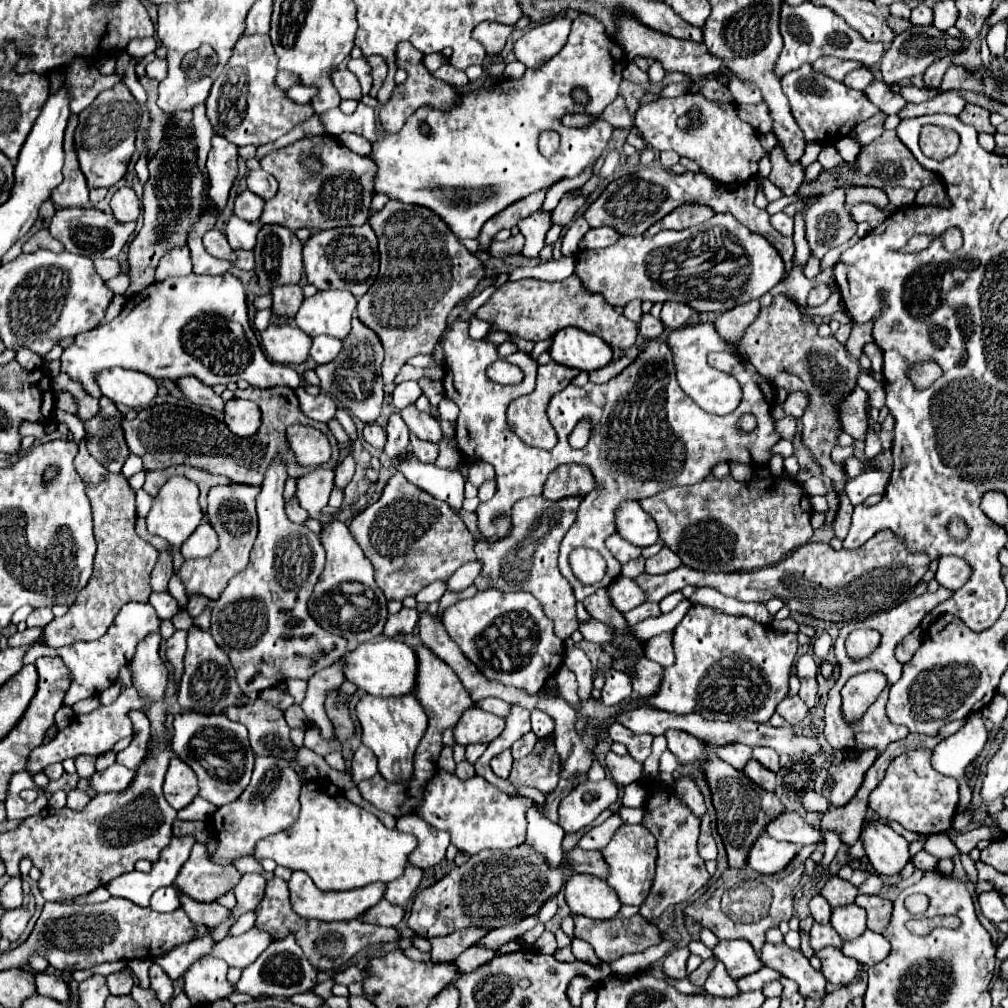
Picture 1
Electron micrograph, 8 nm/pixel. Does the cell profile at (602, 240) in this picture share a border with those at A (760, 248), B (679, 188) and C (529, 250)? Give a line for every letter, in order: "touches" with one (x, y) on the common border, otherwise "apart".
A: touches (602, 247)
B: touches (608, 225)
C: apart

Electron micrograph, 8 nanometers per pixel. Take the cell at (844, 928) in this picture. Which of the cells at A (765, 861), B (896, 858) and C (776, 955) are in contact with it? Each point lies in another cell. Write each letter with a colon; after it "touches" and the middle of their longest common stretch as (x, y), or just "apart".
A: apart
B: apart
C: apart

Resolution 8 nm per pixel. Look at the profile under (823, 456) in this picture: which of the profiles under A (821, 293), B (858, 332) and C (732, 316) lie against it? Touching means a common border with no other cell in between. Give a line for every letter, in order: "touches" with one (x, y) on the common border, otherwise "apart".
A: touches (821, 303)
B: touches (849, 354)
C: touches (750, 325)

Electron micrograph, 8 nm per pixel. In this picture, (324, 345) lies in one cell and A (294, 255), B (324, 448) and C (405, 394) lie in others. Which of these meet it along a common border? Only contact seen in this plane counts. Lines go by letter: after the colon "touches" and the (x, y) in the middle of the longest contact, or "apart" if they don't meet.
A: apart
B: apart
C: apart

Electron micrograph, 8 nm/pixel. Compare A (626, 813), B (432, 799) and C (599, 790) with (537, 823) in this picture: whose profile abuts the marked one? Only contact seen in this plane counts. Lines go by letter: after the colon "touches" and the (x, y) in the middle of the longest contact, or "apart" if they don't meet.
A: apart
B: touches (527, 822)
C: touches (561, 827)

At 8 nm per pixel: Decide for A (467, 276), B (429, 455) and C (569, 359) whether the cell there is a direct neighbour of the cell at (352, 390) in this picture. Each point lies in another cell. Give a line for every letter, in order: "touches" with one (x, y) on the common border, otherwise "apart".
A: touches (380, 343)
B: apart
C: apart

